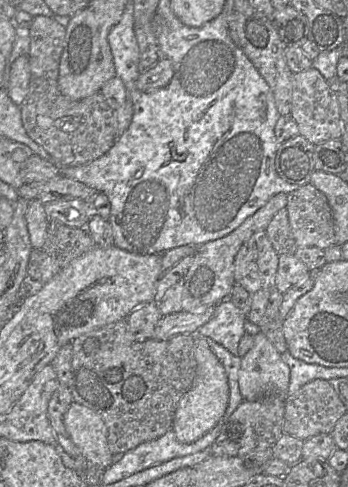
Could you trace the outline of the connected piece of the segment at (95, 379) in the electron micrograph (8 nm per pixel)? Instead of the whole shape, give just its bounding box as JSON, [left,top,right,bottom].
[69,320,196,455]

